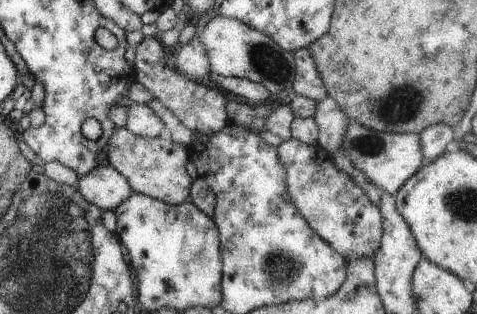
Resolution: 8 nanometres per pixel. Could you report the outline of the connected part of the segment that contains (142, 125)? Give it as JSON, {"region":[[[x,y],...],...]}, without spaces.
{"region":[[[126,102],[129,106],[127,130],[142,137],[169,136],[161,118],[144,103]]]}

